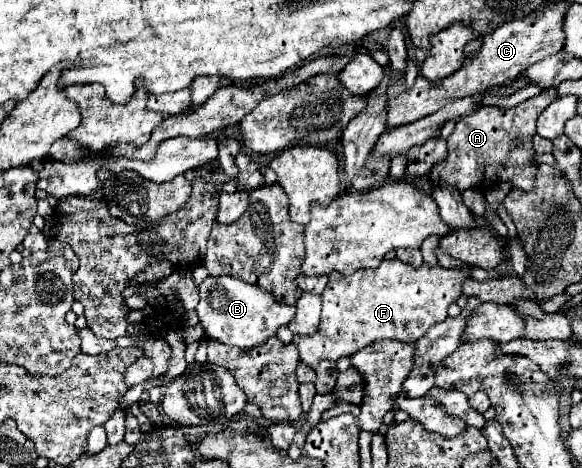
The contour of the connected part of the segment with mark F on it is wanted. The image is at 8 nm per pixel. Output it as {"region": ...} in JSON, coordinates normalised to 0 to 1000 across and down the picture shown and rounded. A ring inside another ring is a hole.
{"region":[[[658,556],[655,568],[610,577],[600,594],[589,590],[586,581],[569,581],[565,607],[552,628],[555,667],[548,705],[541,709],[541,718],[503,718],[500,731],[514,752],[514,769],[531,786],[545,786],[552,769],[582,769],[586,761],[603,761],[620,744],[641,735],[644,726],[668,722],[668,726],[713,731],[734,709],[737,697],[761,688],[768,679],[768,658],[775,645],[785,641],[785,632],[792,628],[792,607],[802,594],[806,594],[806,568],[799,577],[758,573],[758,568],[706,573],[689,556]]]}

